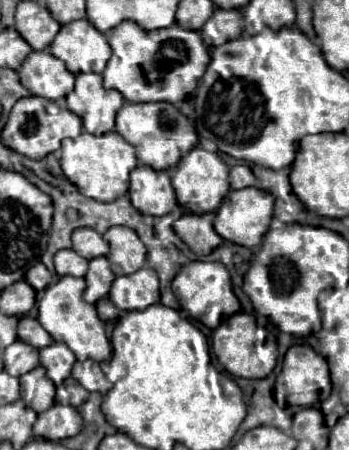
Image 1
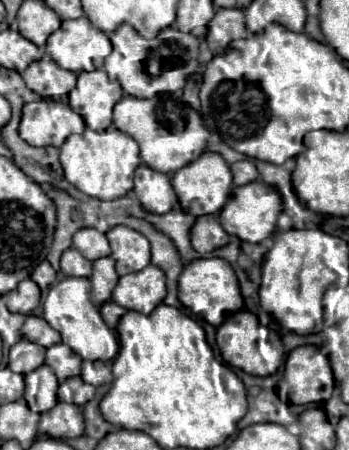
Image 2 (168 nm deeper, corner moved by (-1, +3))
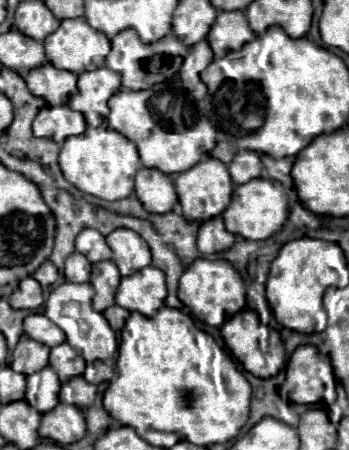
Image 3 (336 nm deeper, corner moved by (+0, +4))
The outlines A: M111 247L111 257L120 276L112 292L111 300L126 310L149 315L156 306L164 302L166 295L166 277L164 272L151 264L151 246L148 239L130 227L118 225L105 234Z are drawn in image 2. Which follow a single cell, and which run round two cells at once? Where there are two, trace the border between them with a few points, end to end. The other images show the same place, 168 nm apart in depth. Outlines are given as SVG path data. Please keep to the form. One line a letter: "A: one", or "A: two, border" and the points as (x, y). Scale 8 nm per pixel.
A: two, border (151, 264), (135, 271), (120, 276)

